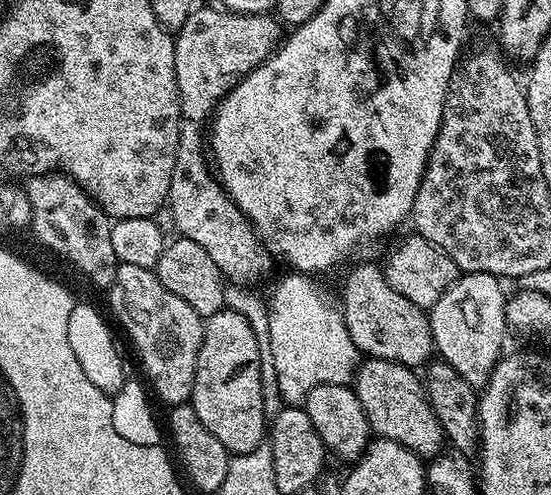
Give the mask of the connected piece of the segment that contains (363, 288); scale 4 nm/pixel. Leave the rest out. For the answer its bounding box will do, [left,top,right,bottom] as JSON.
[339,264,435,370]

